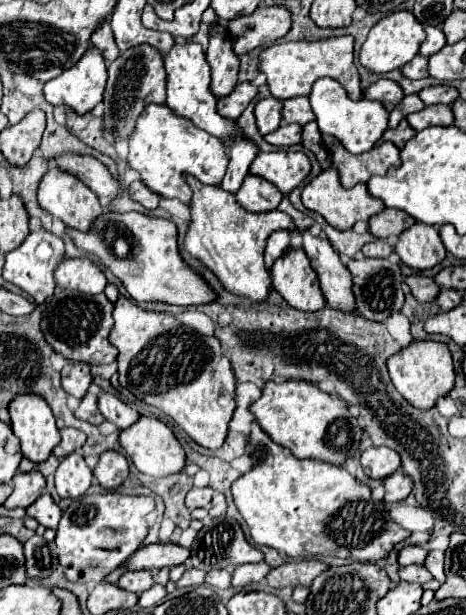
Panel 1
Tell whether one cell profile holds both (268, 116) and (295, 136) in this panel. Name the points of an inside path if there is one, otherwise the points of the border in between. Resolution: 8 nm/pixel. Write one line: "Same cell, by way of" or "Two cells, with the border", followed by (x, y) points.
Two cells, with the border (264, 137), (267, 134), (270, 134), (272, 131), (277, 130), (277, 128), (279, 128), (279, 126), (283, 122)

